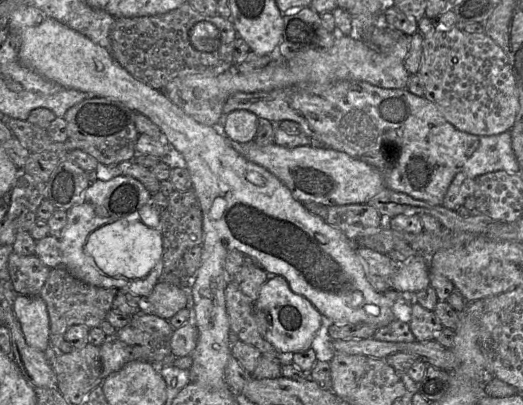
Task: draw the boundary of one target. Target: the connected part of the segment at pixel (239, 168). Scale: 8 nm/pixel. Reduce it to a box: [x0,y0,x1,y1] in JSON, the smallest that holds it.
[18,16,396,389]

